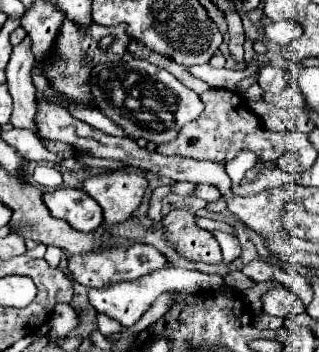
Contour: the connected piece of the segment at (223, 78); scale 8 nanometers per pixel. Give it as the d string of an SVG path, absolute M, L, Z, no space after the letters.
M209 64L203 66L191 66L189 72L197 78L201 78L203 82L207 82L211 88L225 88L225 90L237 90L237 82L249 74L257 74L261 66L259 64L249 64L243 70L227 70L227 68L213 68Z

